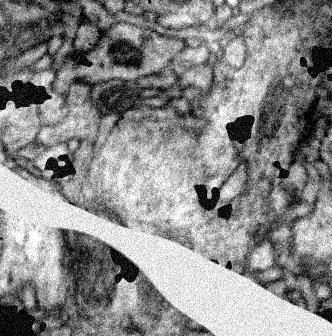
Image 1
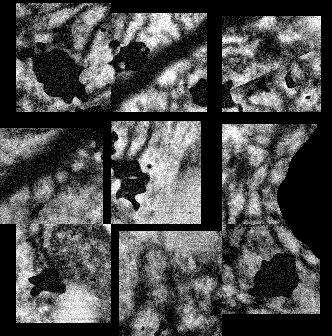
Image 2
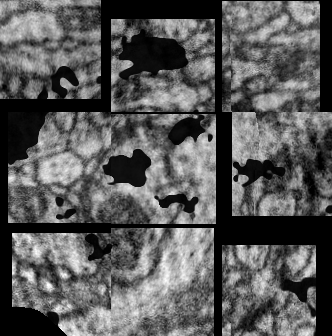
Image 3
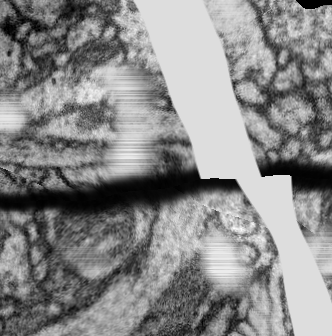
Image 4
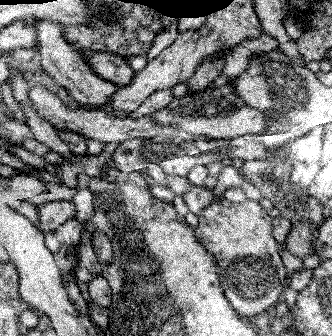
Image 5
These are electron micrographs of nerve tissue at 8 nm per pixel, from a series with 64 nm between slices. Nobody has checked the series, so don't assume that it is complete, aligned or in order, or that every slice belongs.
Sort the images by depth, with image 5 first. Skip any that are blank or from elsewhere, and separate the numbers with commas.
5, 4, 3, 2, 1

